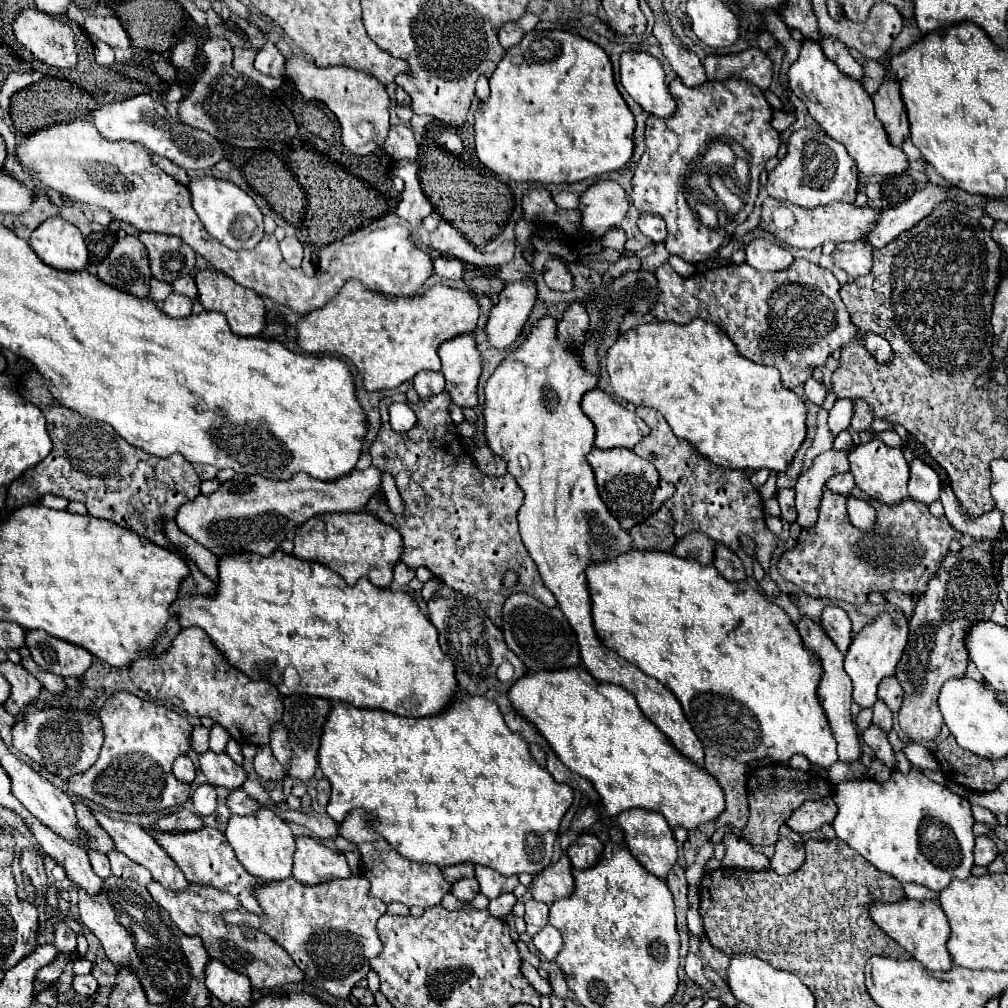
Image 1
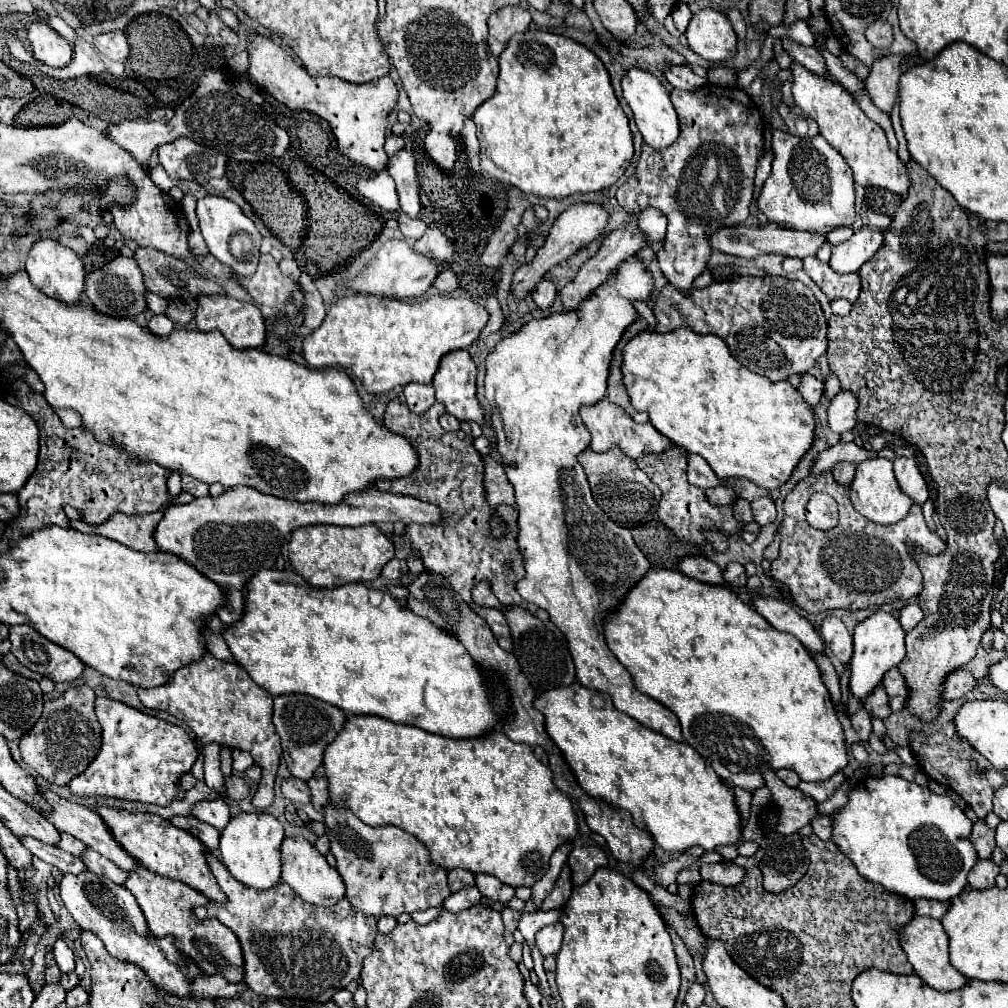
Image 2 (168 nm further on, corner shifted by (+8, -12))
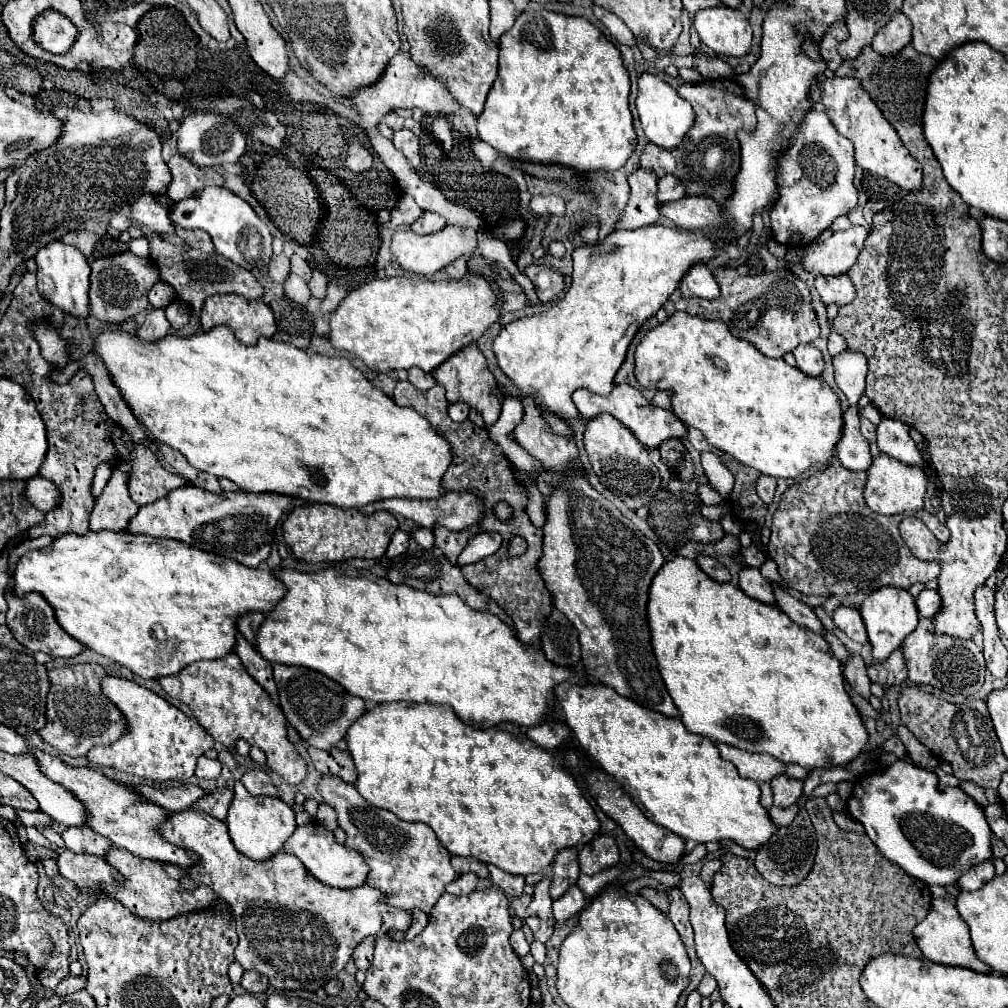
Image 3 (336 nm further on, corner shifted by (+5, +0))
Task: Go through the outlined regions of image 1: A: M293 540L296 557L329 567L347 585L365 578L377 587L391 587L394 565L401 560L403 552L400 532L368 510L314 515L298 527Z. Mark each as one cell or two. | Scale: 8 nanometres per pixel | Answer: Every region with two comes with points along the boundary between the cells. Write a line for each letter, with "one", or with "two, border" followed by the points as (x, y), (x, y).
A: one

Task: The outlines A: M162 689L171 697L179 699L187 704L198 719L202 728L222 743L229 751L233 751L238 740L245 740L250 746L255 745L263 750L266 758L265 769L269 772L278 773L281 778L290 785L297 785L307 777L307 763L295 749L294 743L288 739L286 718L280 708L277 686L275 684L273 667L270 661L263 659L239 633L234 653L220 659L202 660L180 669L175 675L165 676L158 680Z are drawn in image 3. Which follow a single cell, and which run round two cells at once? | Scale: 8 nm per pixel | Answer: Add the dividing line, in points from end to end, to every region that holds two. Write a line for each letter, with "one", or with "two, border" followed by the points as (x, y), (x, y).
A: two, border (234, 651), (246, 671), (279, 706)

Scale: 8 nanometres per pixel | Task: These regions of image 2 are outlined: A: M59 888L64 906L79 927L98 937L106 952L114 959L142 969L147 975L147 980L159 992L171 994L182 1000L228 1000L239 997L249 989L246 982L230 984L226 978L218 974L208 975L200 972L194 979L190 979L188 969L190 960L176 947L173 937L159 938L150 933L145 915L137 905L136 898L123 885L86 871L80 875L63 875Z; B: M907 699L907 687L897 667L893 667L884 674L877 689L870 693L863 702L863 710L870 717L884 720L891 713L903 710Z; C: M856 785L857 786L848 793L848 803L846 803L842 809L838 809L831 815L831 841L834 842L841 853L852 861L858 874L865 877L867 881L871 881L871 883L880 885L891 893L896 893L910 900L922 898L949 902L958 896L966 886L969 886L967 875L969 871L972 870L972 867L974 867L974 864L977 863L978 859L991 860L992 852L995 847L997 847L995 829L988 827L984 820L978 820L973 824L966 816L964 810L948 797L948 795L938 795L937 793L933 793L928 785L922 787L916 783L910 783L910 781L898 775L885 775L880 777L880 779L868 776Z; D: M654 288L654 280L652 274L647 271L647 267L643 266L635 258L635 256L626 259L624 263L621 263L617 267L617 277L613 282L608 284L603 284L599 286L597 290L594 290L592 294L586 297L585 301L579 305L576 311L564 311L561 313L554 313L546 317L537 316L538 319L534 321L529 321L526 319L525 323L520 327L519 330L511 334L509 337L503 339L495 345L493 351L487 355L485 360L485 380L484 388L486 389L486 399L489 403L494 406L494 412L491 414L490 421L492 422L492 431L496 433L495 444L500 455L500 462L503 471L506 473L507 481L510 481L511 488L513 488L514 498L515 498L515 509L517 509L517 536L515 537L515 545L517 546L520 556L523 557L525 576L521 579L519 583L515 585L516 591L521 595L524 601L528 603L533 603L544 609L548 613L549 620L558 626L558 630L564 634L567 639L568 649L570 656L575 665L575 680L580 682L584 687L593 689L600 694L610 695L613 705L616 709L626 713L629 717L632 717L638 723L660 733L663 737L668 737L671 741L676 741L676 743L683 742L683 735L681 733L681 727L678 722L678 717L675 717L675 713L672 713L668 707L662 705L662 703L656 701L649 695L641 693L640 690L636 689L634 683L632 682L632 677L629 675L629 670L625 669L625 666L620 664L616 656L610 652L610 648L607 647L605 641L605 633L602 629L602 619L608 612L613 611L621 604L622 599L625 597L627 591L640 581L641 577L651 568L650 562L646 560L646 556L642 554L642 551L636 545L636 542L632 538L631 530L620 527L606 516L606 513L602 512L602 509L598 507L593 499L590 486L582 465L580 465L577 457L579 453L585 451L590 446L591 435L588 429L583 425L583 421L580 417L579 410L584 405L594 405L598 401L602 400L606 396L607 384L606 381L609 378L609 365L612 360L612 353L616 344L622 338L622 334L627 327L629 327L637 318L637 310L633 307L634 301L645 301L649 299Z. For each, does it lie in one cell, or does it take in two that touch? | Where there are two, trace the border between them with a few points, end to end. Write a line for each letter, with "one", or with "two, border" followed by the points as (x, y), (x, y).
A: one
B: two, border (879, 686), (883, 688), (888, 698), (891, 712)
C: two, border (973, 824), (968, 840), (979, 858)
D: one

